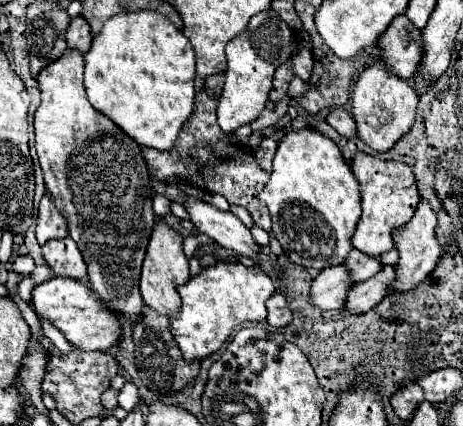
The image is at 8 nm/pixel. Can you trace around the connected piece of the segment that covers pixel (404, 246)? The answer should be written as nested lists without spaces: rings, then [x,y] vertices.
[[[420,200],[412,220],[406,226],[394,230],[392,238],[394,238],[396,250],[400,254],[398,262],[394,264],[396,274],[398,274],[398,282],[394,282],[394,286],[390,286],[388,294],[412,290],[412,286],[416,286],[416,282],[422,282],[434,270],[434,266],[436,266],[438,258],[440,258],[440,244],[436,240],[434,228],[436,228],[436,214],[434,214],[434,210],[430,208],[430,204],[426,200]]]

